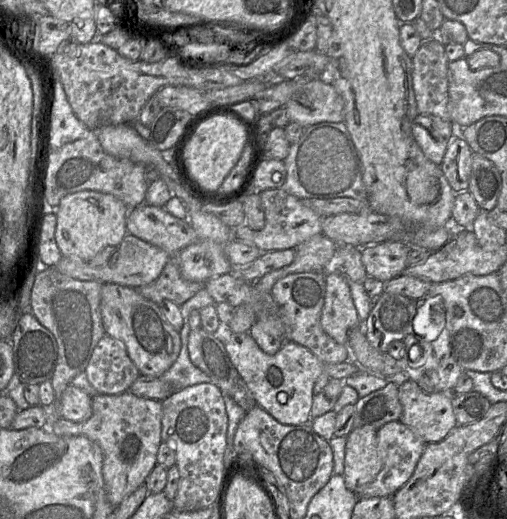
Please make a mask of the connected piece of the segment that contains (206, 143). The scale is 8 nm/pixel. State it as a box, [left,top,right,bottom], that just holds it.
[183,115,246,194]

